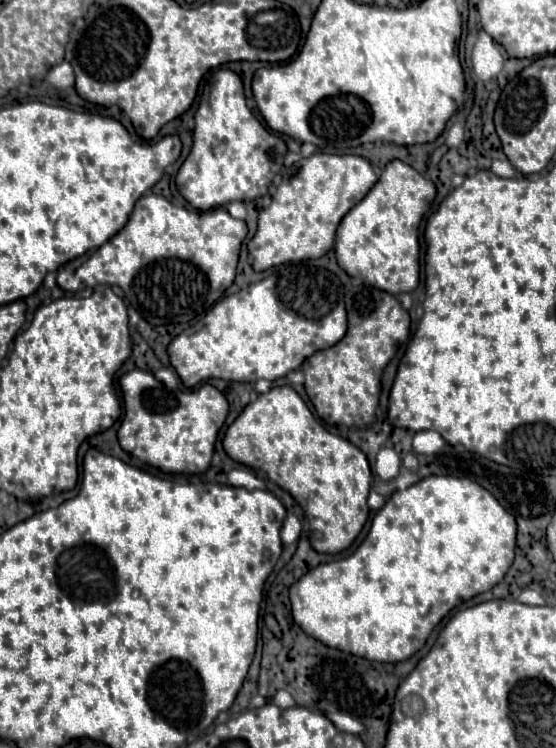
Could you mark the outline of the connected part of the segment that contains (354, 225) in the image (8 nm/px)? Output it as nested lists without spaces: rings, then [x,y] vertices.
[[[393,159],[379,181],[341,221],[335,257],[343,271],[393,295],[413,291],[419,283],[419,223],[435,199],[435,185],[411,165]]]

